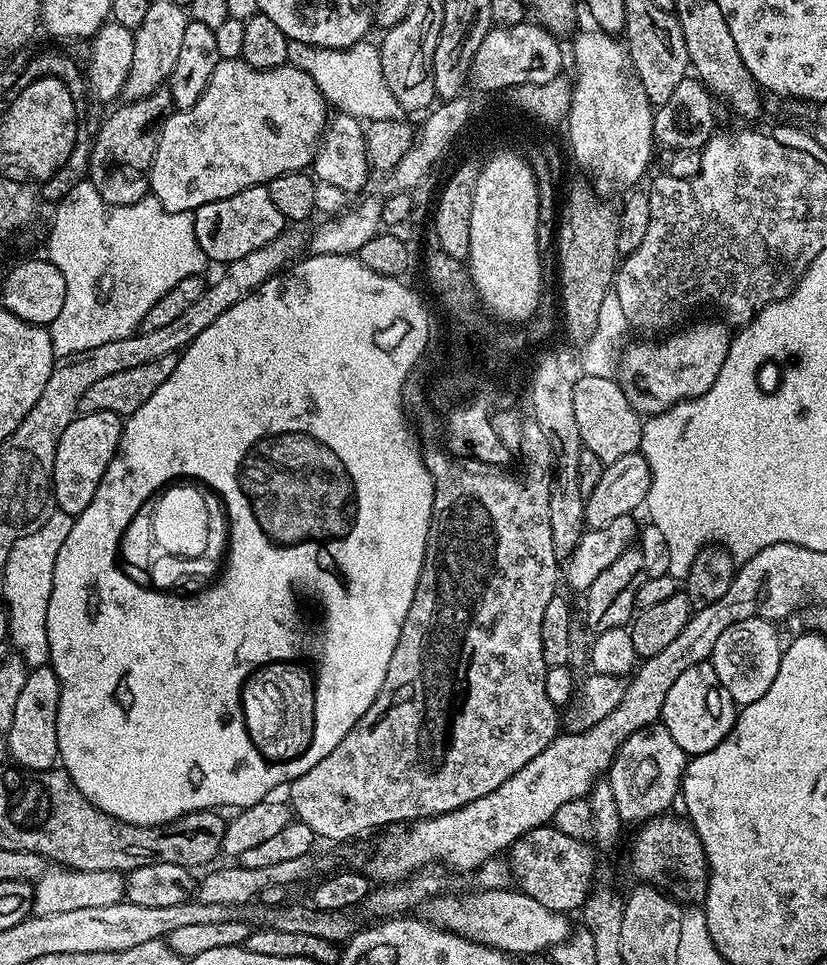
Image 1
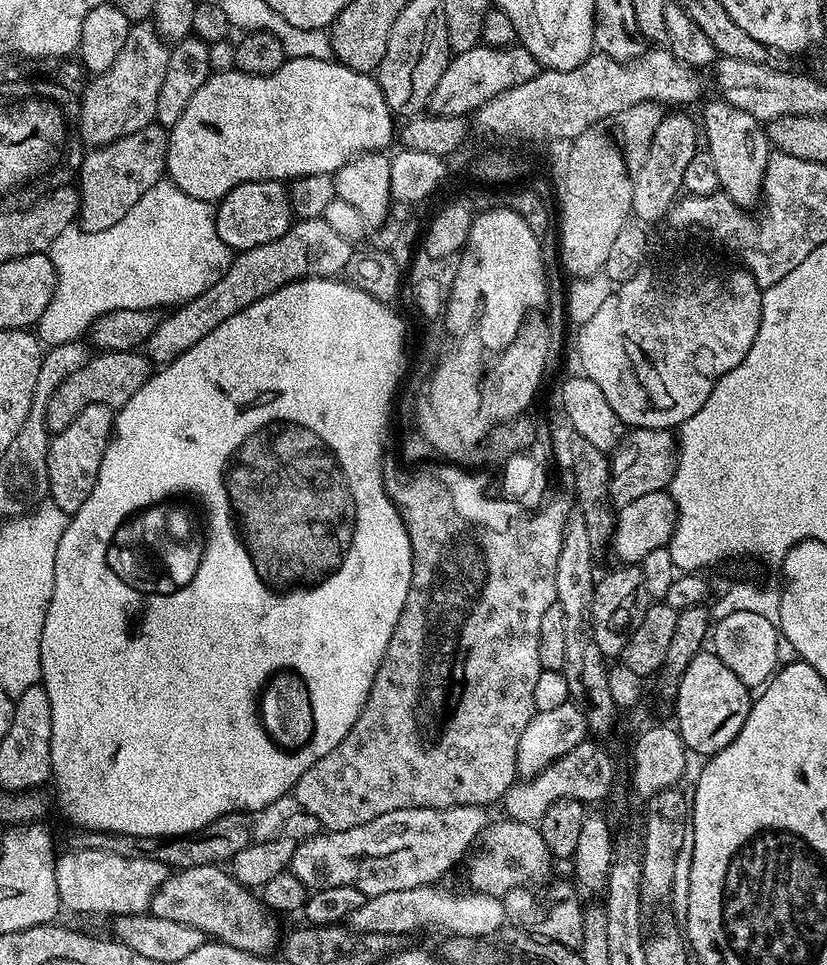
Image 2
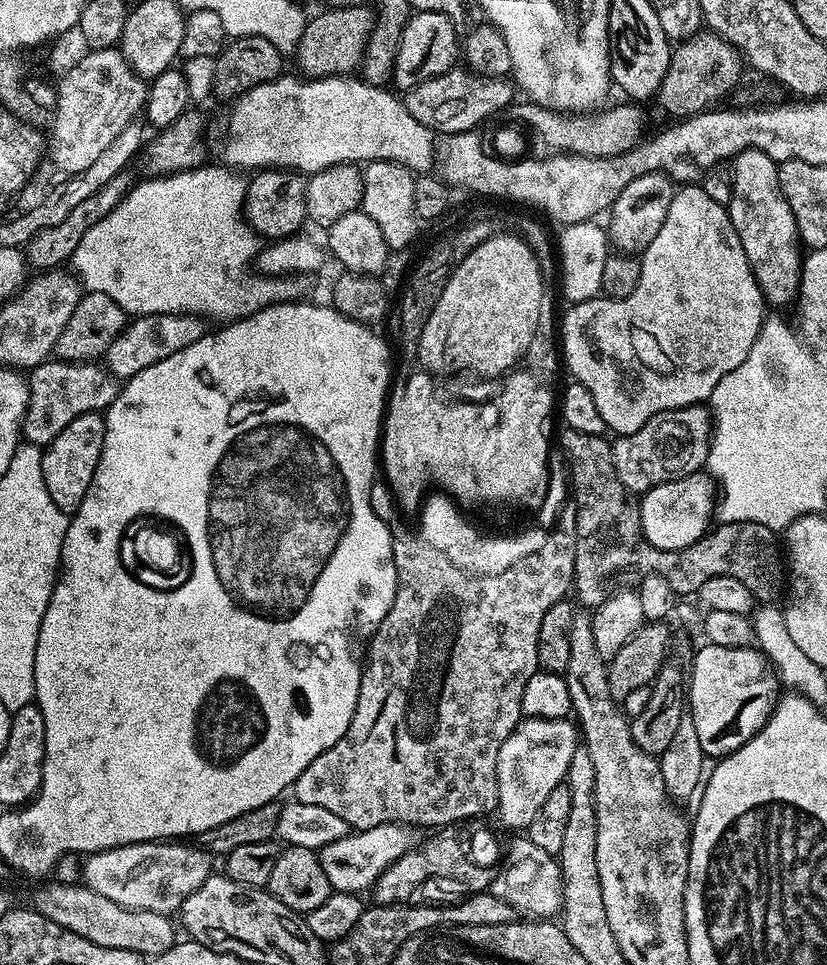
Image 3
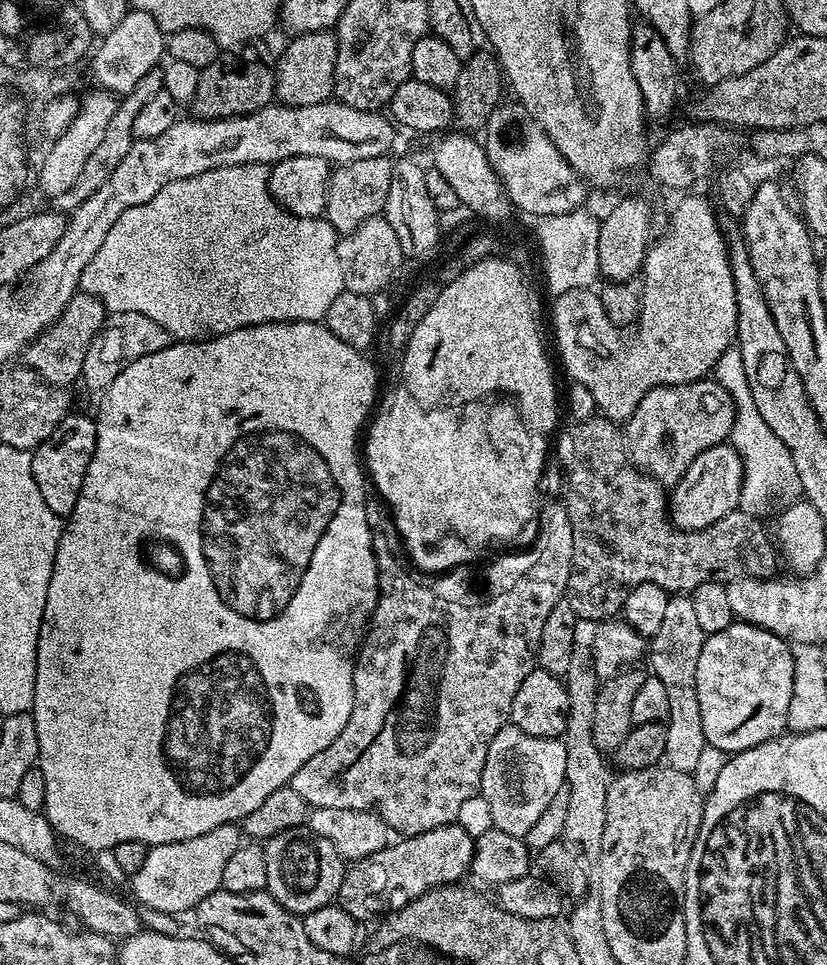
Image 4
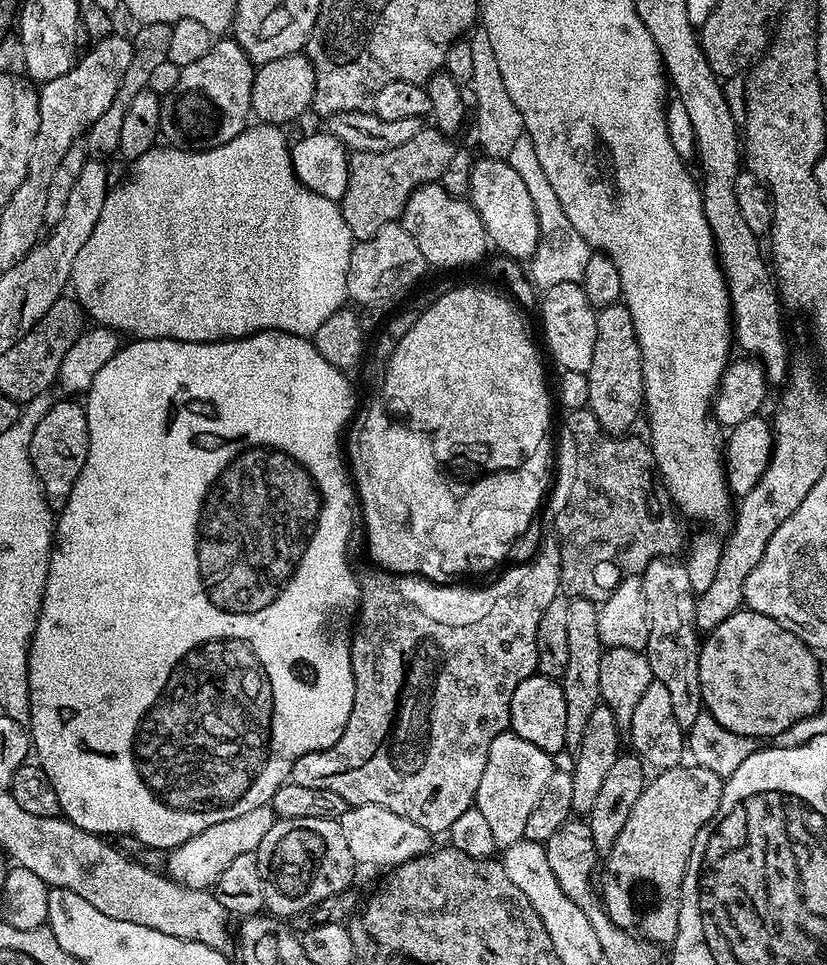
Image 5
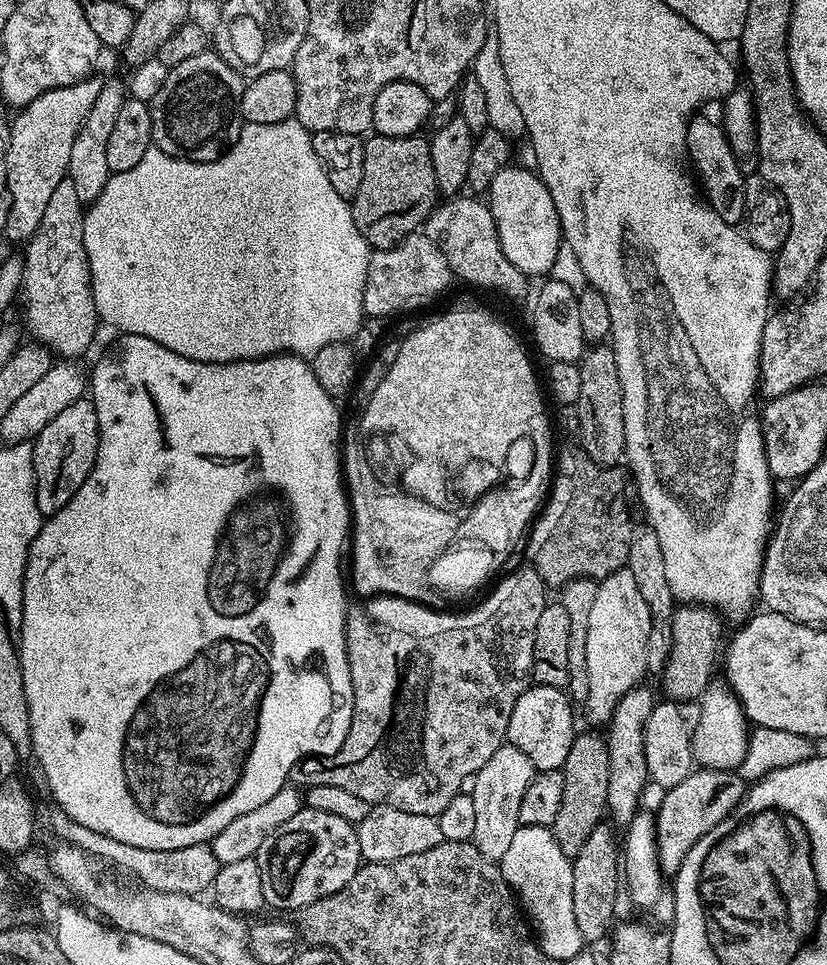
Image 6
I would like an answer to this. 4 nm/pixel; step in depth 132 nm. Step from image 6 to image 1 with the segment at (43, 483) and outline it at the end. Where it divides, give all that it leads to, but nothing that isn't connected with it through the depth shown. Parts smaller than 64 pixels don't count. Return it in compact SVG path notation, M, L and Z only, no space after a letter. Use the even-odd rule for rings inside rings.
M86 412L77 414L70 422L70 426L62 430L62 438L58 438L58 450L54 450L54 474L52 475L52 499L59 511L75 518L82 514L82 510L86 510L86 506L90 506L110 462L116 457L116 451L120 445L121 427L121 417L113 412Z

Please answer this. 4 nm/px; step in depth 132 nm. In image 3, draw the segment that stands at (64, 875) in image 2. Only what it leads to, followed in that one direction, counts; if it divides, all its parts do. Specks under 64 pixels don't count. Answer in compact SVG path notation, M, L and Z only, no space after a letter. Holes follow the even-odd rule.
M192 842L127 844L91 853L85 860L85 888L110 898L110 902L118 902L118 906L165 914L179 913L182 902L214 872L213 857Z

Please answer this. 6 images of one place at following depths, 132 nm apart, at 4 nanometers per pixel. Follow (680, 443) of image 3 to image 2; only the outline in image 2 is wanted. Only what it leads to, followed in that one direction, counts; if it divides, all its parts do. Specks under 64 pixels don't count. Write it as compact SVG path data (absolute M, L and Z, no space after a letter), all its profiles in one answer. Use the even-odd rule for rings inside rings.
M633 428L625 431L624 439L610 454L608 494L613 505L633 502L644 494L665 491L676 472L678 440L667 428Z

